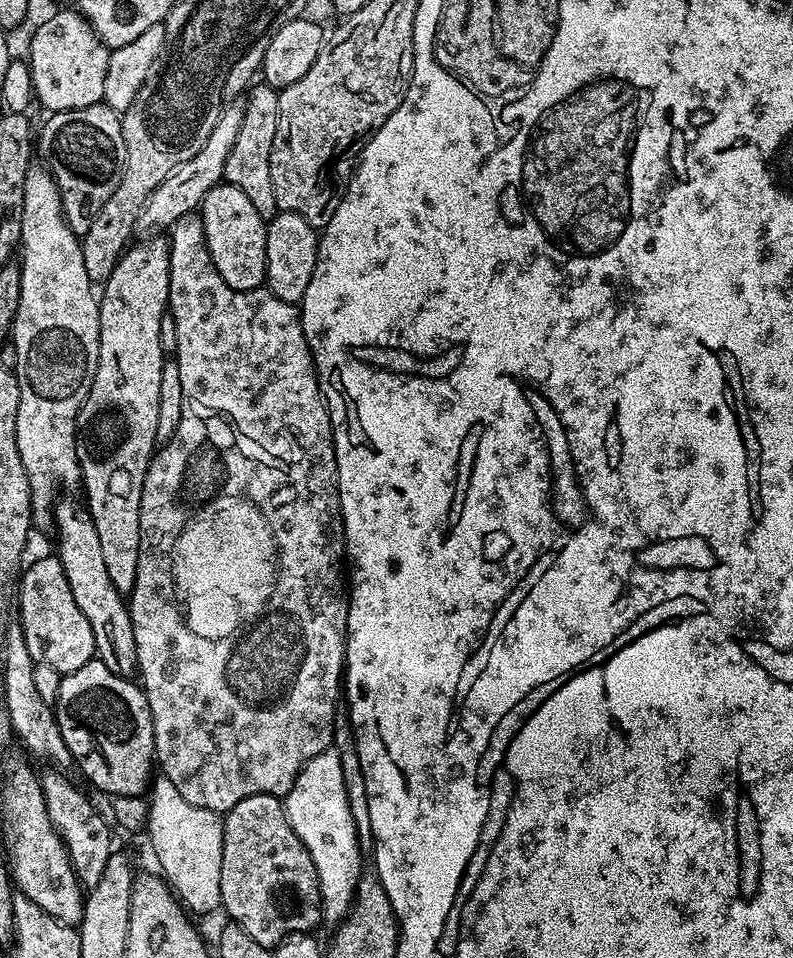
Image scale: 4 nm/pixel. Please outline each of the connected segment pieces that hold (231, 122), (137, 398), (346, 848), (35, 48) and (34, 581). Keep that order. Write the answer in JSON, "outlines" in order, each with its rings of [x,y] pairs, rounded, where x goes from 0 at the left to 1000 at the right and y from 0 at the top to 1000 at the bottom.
{"outlines":[[[[303,104],[289,105],[277,118],[275,127],[265,138],[265,143],[255,157],[250,157],[238,169],[232,169],[230,173],[222,175],[204,191],[195,196],[194,203],[189,205],[182,213],[182,217],[175,221],[172,239],[179,244],[192,244],[209,240],[217,236],[219,231],[235,222],[246,220],[253,210],[272,192],[279,191],[290,156],[295,152],[295,147],[300,144],[301,133],[305,132],[305,119],[308,118],[308,108]]],[[[192,244],[179,251],[178,255],[168,254],[158,262],[139,290],[130,293],[124,309],[124,386],[96,434],[96,477],[101,483],[103,510],[111,521],[108,529],[119,545],[119,553],[124,553],[124,567],[129,569],[129,582],[139,599],[139,608],[144,608],[153,620],[165,619],[174,599],[179,507],[187,483],[199,468],[195,453],[199,444],[199,407],[203,406],[204,384],[209,375],[204,357],[199,357],[199,343],[204,340],[204,328],[212,325],[214,307],[214,261],[211,249],[206,245]]],[[[422,779],[406,783],[383,796],[373,810],[371,820],[357,832],[358,849],[376,875],[386,883],[401,910],[404,922],[404,947],[410,961],[429,962],[438,957],[449,922],[454,920],[454,885],[456,879],[449,873],[449,863],[436,837],[436,816],[431,812],[431,791]]],[[[100,11],[71,13],[62,21],[53,22],[40,38],[40,47],[33,57],[33,66],[40,73],[44,108],[52,109],[61,119],[127,108],[137,53]]],[[[62,578],[33,593],[23,605],[23,650],[28,653],[28,666],[33,666],[38,687],[48,693],[68,695],[68,699],[78,704],[108,695],[108,691],[121,685],[119,658],[113,658],[108,641],[103,641],[103,637],[98,637],[98,628],[93,628],[93,620],[88,616],[88,608],[83,608],[83,595],[78,595],[76,581]]]]}

